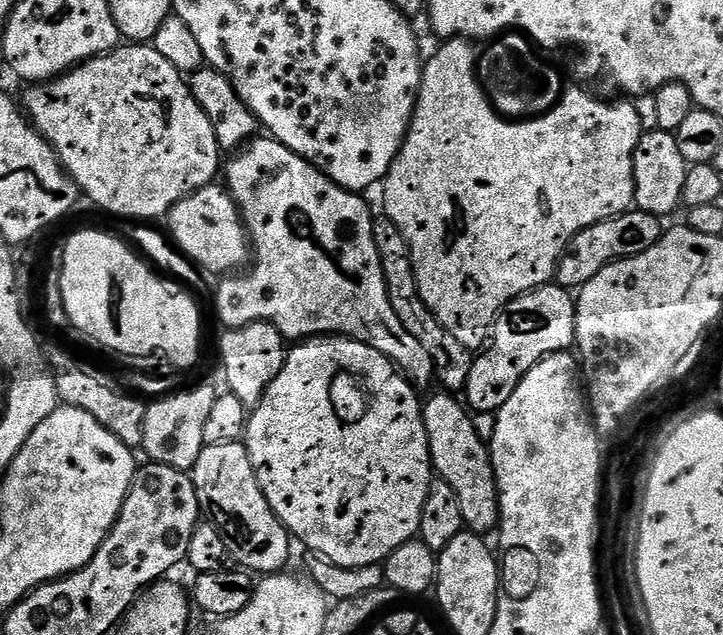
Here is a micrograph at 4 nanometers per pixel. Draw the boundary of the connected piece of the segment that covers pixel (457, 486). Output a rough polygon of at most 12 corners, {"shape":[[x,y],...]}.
{"shape":[[455,395],[423,405],[435,475],[465,529],[500,518],[489,445]]}

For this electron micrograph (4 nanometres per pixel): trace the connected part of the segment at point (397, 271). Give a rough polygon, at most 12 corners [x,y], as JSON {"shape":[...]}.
{"shape":[[373,219],[398,322],[421,344],[441,389],[463,393],[473,353],[422,302],[402,230]]}

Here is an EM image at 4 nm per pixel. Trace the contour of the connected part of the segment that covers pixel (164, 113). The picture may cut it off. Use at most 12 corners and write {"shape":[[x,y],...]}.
{"shape":[[144,42],[22,99],[104,212],[156,222],[217,179],[189,81]]}

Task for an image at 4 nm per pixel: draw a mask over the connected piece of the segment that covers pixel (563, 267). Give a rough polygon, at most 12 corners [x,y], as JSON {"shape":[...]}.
{"shape":[[623,212],[566,246],[555,283],[578,290],[608,264],[650,250],[661,217]]}

